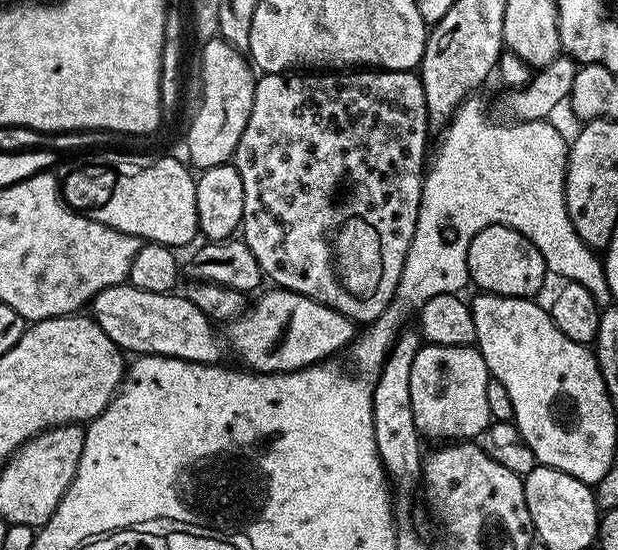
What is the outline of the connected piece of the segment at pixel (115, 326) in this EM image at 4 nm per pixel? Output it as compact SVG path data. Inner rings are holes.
M123 284L112 288L104 288L104 292L100 292L95 296L88 310L94 322L104 332L104 336L108 336L108 340L115 342L120 349L130 356L155 354L165 358L188 360L189 362L218 364L225 359L222 357L228 354L228 346L224 341L223 335L221 338L214 331L217 330L215 323L211 322L208 316L204 316L204 312L200 312L200 308L196 308L196 304L192 304L192 300L188 300L185 293L182 292L171 292L168 294L140 292L140 288Z

